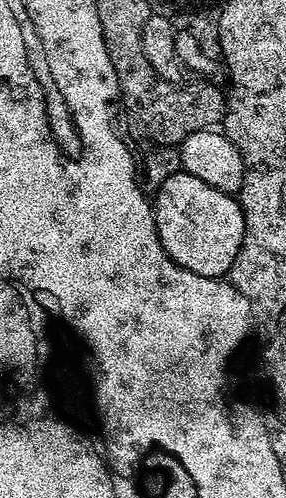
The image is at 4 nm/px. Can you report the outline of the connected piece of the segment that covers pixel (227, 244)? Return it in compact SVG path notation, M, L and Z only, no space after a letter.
M180 170L165 178L165 182L161 182L159 189L153 193L153 207L159 241L173 263L202 276L227 276L230 273L245 230L243 208L232 193L222 192L213 186L205 186L201 178L193 178L193 174Z

